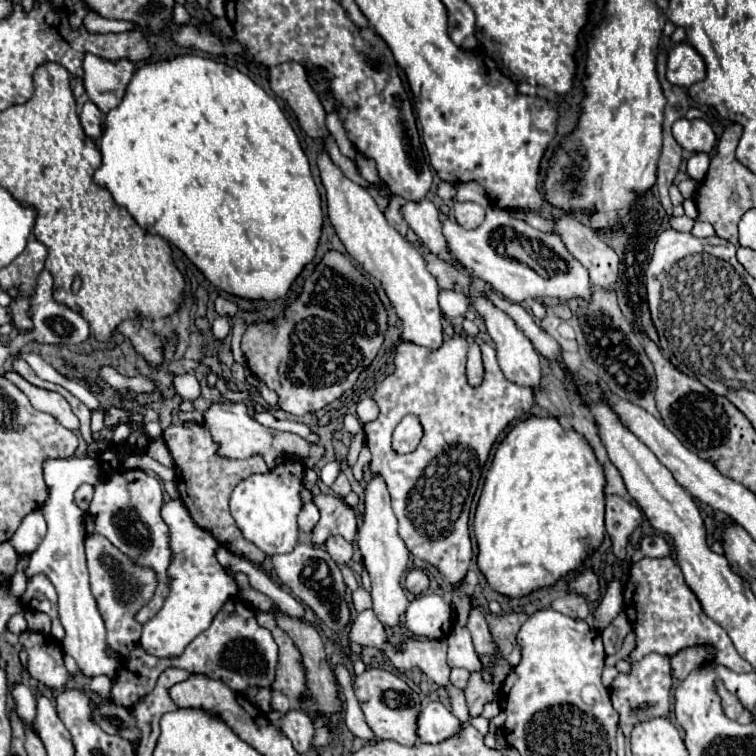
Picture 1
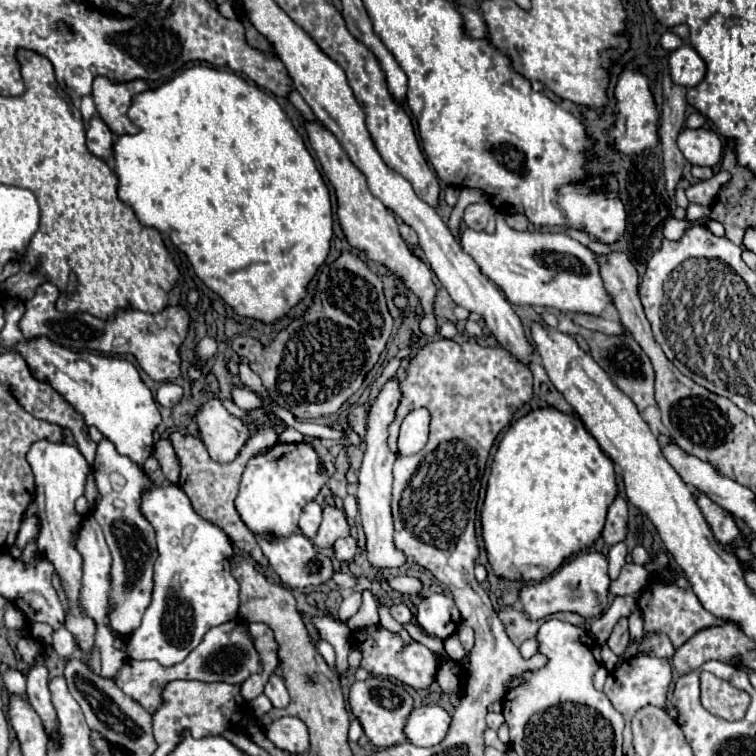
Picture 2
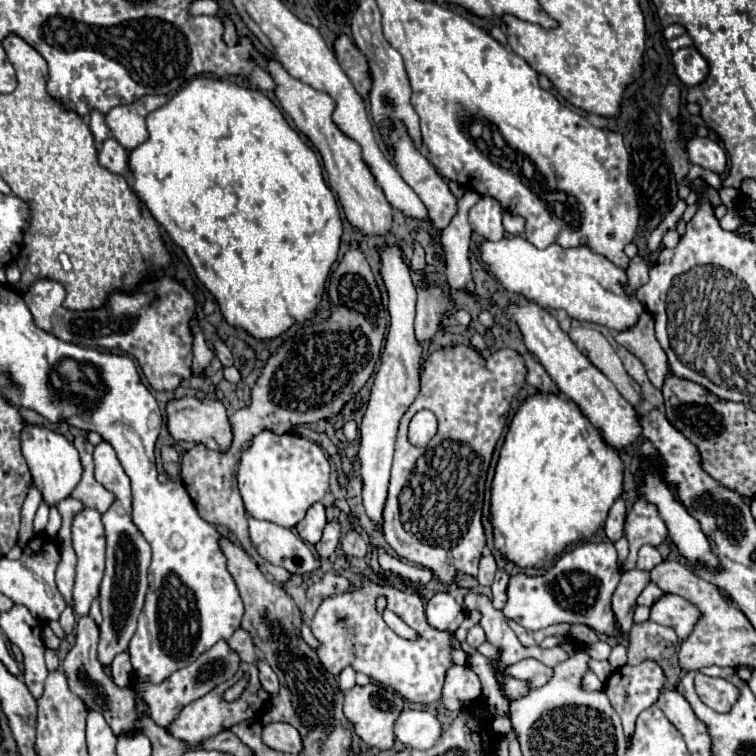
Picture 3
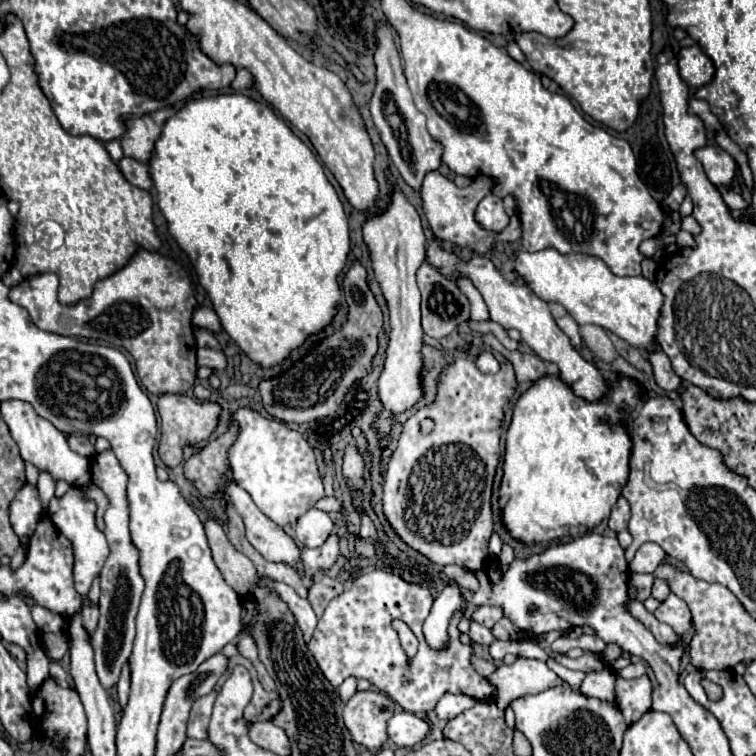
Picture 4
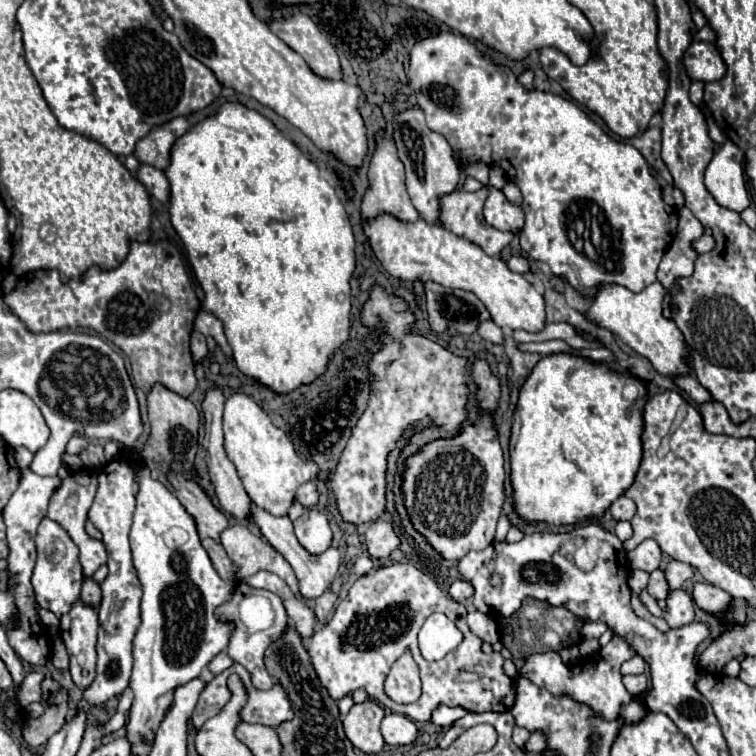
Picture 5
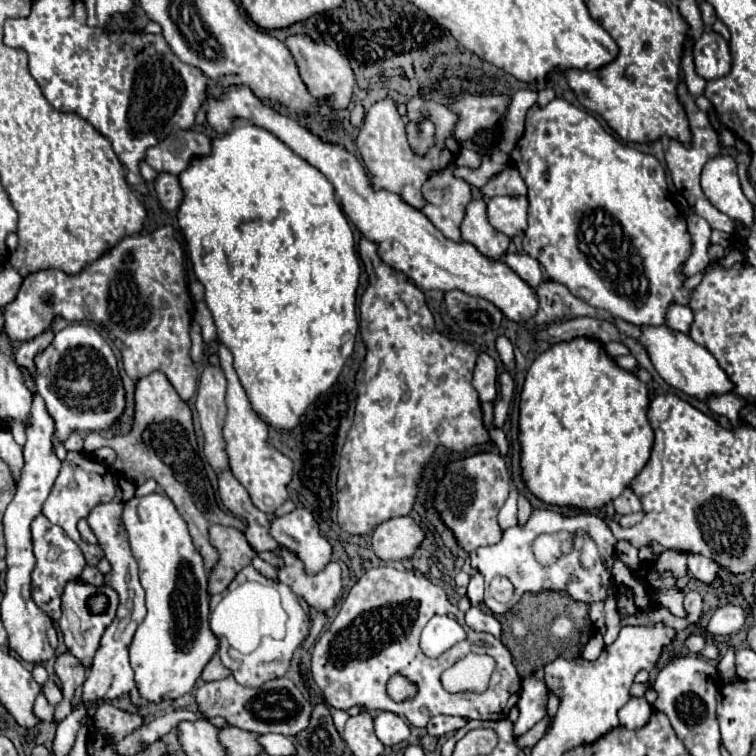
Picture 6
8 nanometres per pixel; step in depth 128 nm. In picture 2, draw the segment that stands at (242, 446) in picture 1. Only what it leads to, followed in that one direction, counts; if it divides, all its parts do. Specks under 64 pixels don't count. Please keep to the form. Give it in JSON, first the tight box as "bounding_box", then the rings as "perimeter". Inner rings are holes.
{"bounding_box":[196,398,254,464],"perimeter":[[[210,398],[202,404],[196,422],[210,458],[222,464],[232,462],[240,454],[246,440],[254,434],[254,428],[232,416],[218,398]]]}

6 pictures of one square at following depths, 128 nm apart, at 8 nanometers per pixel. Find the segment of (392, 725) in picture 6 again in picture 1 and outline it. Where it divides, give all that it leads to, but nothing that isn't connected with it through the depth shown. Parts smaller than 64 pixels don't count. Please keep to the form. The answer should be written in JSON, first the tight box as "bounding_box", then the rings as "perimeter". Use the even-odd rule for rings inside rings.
{"bounding_box":[420,702,462,744],"perimeter":[[[430,702],[420,712],[420,740],[428,744],[438,744],[446,738],[456,736],[462,730],[460,720],[440,702]]]}

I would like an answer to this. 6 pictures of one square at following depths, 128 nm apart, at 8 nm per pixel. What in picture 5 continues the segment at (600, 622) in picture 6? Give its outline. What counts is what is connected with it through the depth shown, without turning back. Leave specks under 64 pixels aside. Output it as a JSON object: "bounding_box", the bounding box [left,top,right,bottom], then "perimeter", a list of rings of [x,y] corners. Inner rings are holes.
{"bounding_box":[582,622,608,638],"perimeter":[[[584,622],[582,626],[582,636],[584,638],[600,638],[608,628],[604,628],[604,624],[596,624],[596,622]]]}

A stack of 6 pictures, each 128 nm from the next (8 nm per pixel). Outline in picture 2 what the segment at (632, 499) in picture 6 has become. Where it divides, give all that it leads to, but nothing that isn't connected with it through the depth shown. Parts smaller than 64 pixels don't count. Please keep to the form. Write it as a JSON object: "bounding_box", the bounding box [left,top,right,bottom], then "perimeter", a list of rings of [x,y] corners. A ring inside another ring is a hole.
{"bounding_box":[602,496,628,544],"perimeter":[[[616,496],[616,500],[608,508],[608,518],[602,536],[606,544],[618,544],[624,542],[626,534],[628,534],[628,504],[624,498]]]}

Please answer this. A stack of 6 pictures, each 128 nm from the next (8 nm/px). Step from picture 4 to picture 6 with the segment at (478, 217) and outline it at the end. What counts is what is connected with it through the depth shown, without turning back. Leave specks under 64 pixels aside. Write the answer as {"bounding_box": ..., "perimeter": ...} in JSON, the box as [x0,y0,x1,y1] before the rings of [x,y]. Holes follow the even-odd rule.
{"bounding_box":[454,148,528,238],"perimeter":[[[460,148],[456,160],[454,160],[458,166],[466,166],[466,168],[478,168],[482,164],[482,154],[478,150],[472,150],[472,148]],[[492,196],[488,200],[490,224],[498,232],[510,238],[524,232],[526,218],[528,218],[528,198],[526,196]]]}

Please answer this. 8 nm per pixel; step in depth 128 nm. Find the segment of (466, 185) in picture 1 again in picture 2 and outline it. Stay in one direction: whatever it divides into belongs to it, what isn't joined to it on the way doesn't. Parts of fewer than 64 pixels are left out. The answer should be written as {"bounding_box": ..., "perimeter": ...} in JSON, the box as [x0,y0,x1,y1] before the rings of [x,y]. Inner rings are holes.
{"bounding_box":[448,188,488,234],"perimeter":[[[462,188],[460,196],[458,196],[458,202],[452,210],[452,216],[450,216],[450,222],[448,222],[448,228],[452,230],[452,234],[458,234],[458,224],[462,220],[462,212],[466,206],[474,204],[474,202],[488,202],[488,196],[484,190],[480,188]]]}

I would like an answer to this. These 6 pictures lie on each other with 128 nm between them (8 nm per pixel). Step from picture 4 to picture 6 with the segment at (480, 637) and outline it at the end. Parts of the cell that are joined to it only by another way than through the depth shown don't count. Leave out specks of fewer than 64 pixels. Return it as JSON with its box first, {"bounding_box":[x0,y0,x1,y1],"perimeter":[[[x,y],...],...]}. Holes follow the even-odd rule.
{"bounding_box":[466,606,500,638],"perimeter":[[[470,606],[470,610],[466,612],[466,624],[474,630],[474,632],[488,632],[496,638],[500,638],[500,624],[494,616],[480,612],[478,606]]]}

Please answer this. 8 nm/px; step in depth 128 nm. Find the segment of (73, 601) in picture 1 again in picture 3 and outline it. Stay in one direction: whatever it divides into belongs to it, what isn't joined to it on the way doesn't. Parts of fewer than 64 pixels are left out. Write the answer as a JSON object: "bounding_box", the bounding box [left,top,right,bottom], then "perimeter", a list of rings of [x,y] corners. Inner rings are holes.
{"bounding_box":[22,424,82,508],"perimeter":[[[26,424],[24,432],[22,432],[22,454],[30,466],[34,486],[42,492],[46,506],[52,508],[58,502],[62,502],[64,498],[70,498],[72,490],[78,486],[78,482],[82,478],[80,456],[72,442],[68,442],[64,436],[60,436],[56,432],[50,432],[44,426]]]}

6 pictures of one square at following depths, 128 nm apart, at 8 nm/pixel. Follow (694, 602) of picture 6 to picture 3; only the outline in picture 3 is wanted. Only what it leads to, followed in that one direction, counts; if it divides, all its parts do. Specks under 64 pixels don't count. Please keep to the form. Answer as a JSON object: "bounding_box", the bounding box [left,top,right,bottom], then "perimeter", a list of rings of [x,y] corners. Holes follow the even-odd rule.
{"bounding_box":[650,594,700,640],"perimeter":[[[664,594],[650,608],[650,620],[662,626],[670,626],[676,630],[678,638],[684,640],[690,636],[692,628],[700,620],[700,610],[676,594]]]}

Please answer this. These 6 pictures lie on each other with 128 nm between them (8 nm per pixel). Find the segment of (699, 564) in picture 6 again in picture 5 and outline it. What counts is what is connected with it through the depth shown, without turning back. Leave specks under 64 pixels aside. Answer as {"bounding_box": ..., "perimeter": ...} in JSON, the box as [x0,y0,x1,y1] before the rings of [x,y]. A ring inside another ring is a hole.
{"bounding_box":[664,560,694,590],"perimeter":[[[672,560],[666,568],[664,568],[664,574],[666,574],[666,582],[668,582],[668,590],[678,590],[686,580],[692,578],[692,572],[694,568],[684,564],[684,562],[678,562],[678,560]]]}

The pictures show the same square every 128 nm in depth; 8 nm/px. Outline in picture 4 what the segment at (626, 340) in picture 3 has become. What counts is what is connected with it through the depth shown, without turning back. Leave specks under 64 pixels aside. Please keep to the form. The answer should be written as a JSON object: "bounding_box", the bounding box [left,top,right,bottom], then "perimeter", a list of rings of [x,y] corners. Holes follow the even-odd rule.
{"bounding_box":[646,348,682,392],"perimeter":[[[660,348],[646,352],[646,358],[652,364],[652,374],[654,374],[654,380],[656,380],[656,384],[660,388],[672,392],[672,390],[676,390],[682,384],[682,380],[674,374],[668,356]]]}

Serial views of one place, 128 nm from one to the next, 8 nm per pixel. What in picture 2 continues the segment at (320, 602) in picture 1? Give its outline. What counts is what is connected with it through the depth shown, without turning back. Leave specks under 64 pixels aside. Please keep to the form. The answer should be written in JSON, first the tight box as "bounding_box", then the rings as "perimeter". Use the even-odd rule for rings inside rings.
{"bounding_box":[258,534,334,588],"perimeter":[[[292,534],[284,540],[276,540],[276,542],[268,542],[264,538],[258,538],[258,544],[264,552],[264,556],[270,560],[272,570],[280,576],[280,580],[288,586],[288,588],[308,588],[308,586],[322,586],[328,580],[332,580],[334,568],[332,562],[326,554],[322,554],[312,540],[308,540],[304,534]]]}

